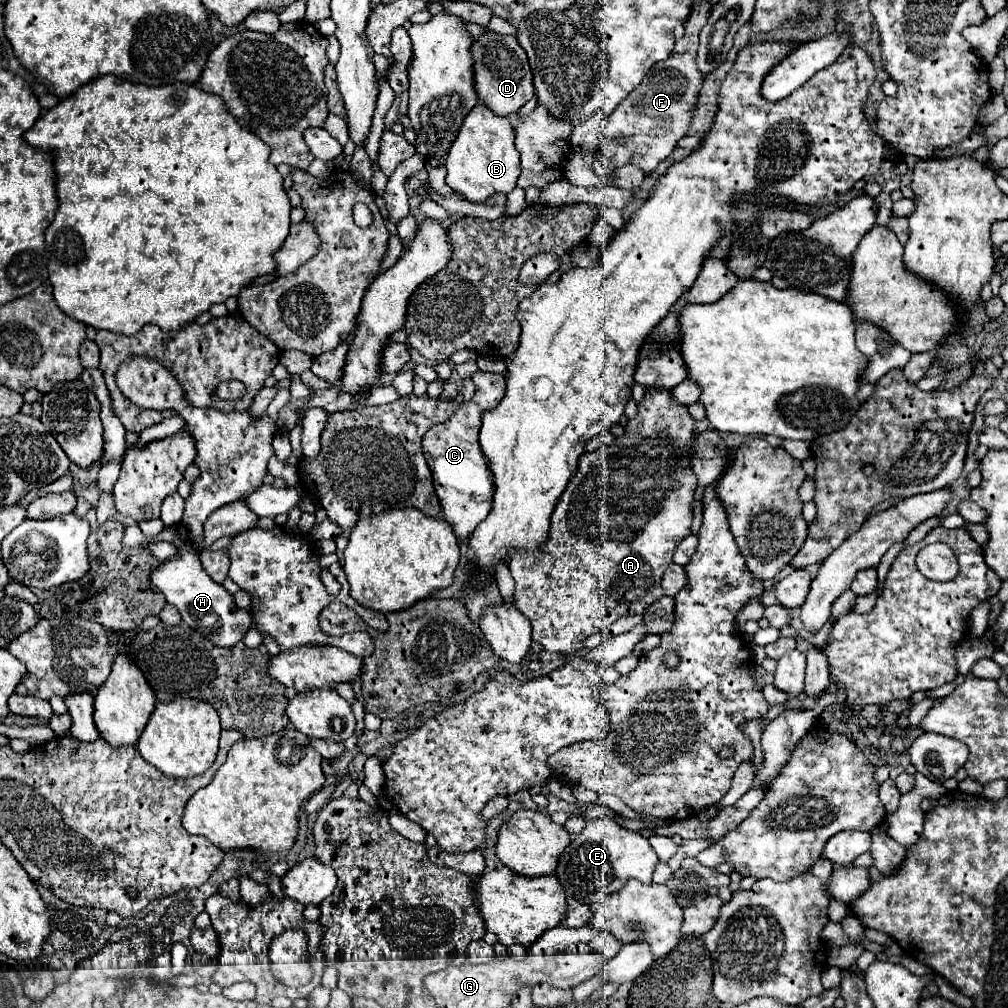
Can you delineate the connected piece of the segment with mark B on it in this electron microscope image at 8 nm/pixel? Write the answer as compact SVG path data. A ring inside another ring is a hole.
M477 104L465 118L451 150L447 152L447 186L457 192L463 200L481 204L493 194L509 194L517 186L517 178L521 174L519 152L513 144L515 134L511 120L505 116L497 116L487 106Z

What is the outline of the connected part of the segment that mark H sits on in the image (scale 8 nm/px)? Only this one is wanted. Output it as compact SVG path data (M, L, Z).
M181 544L179 554L171 560L165 560L163 566L155 570L155 574L151 574L151 584L159 592L163 592L167 602L181 612L183 622L187 622L193 630L199 630L219 648L233 648L237 642L243 640L253 624L251 614L235 604L233 594L229 594L221 584L211 580L211 576L199 566L195 548L189 544Z

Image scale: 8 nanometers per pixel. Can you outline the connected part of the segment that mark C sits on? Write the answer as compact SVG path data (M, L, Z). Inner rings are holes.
M475 372L471 380L477 386L477 394L473 396L473 400L461 404L453 418L433 426L423 436L423 452L433 472L433 486L443 508L443 520L447 520L447 524L453 528L453 534L457 536L459 542L467 540L471 536L471 530L475 530L475 526L483 522L483 518L487 518L487 514L493 508L491 504L495 482L489 462L485 460L485 454L481 452L479 446L479 428L481 416L487 410L495 408L505 394L505 380L501 374Z

